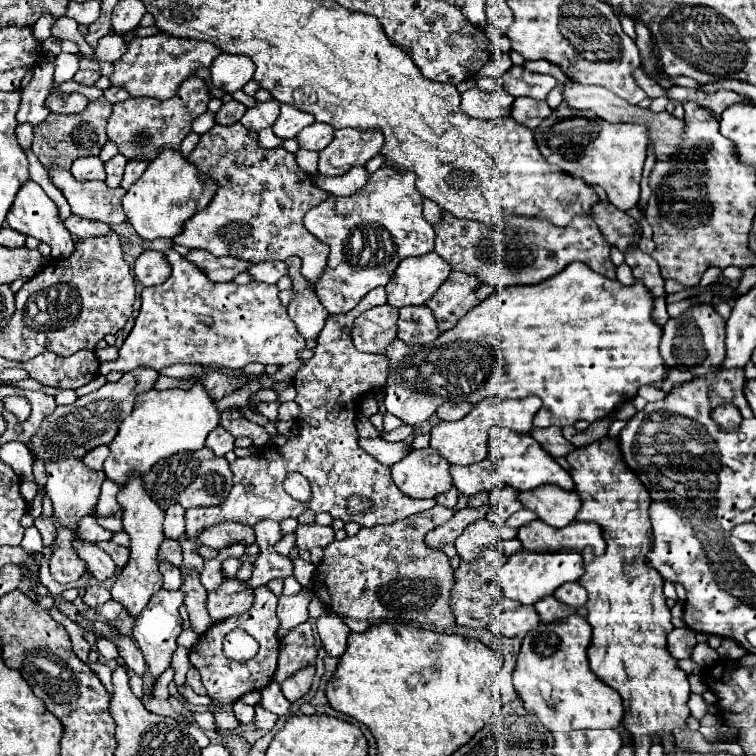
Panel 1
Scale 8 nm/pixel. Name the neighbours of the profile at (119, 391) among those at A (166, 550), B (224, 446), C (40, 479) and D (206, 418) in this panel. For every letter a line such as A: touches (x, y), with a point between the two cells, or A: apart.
A: apart
B: apart
C: touches (42, 460)
D: touches (130, 412)

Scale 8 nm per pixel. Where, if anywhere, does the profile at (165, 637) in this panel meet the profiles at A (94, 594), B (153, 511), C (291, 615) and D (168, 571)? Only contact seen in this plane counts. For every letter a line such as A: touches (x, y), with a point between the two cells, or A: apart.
A: apart
B: touches (148, 601)
C: apart
D: touches (171, 589)

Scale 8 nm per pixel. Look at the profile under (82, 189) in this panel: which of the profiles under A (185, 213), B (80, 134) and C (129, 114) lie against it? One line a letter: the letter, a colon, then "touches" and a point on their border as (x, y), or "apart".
A: touches (122, 207)
B: touches (58, 167)
C: apart

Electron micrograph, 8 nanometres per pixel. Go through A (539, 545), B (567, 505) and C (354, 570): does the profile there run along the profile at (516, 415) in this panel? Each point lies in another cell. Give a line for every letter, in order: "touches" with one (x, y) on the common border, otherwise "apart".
A: apart
B: apart
C: apart

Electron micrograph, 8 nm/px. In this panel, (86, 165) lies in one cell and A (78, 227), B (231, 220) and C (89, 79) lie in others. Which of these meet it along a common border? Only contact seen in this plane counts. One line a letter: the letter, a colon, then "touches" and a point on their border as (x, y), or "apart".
A: apart
B: apart
C: apart

